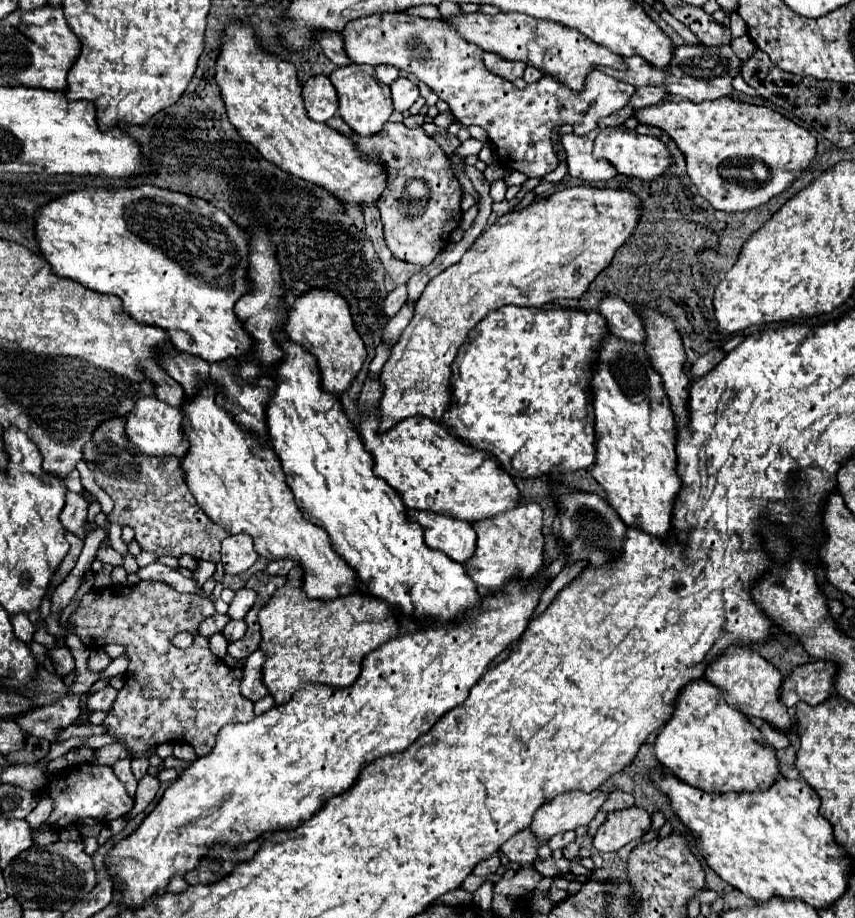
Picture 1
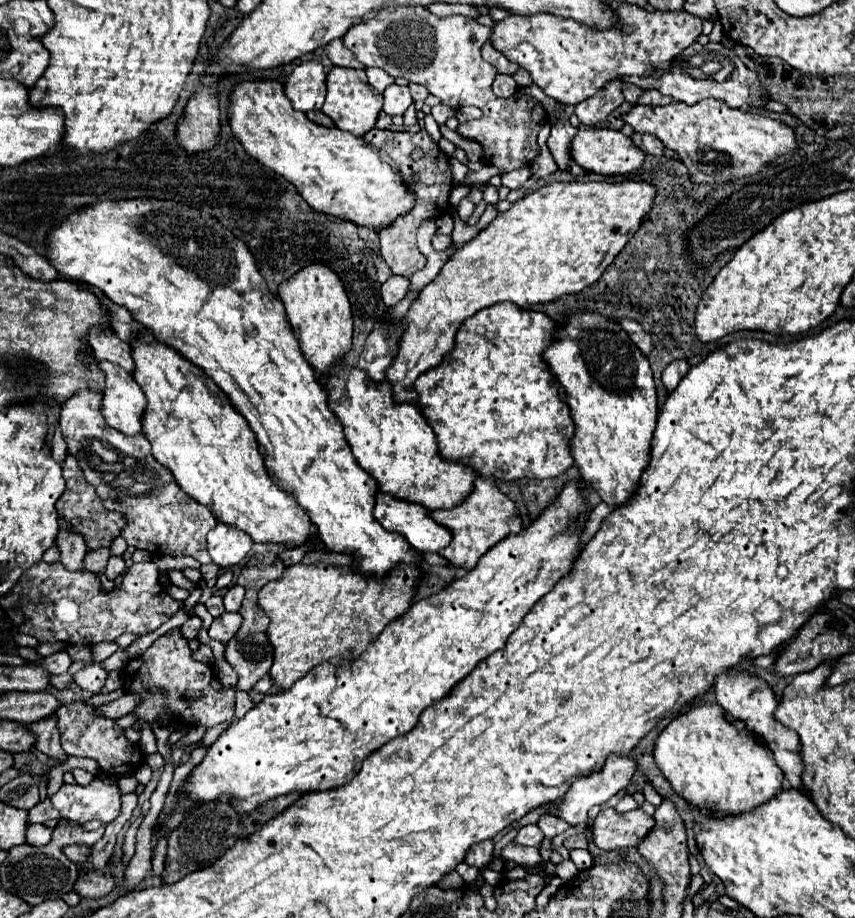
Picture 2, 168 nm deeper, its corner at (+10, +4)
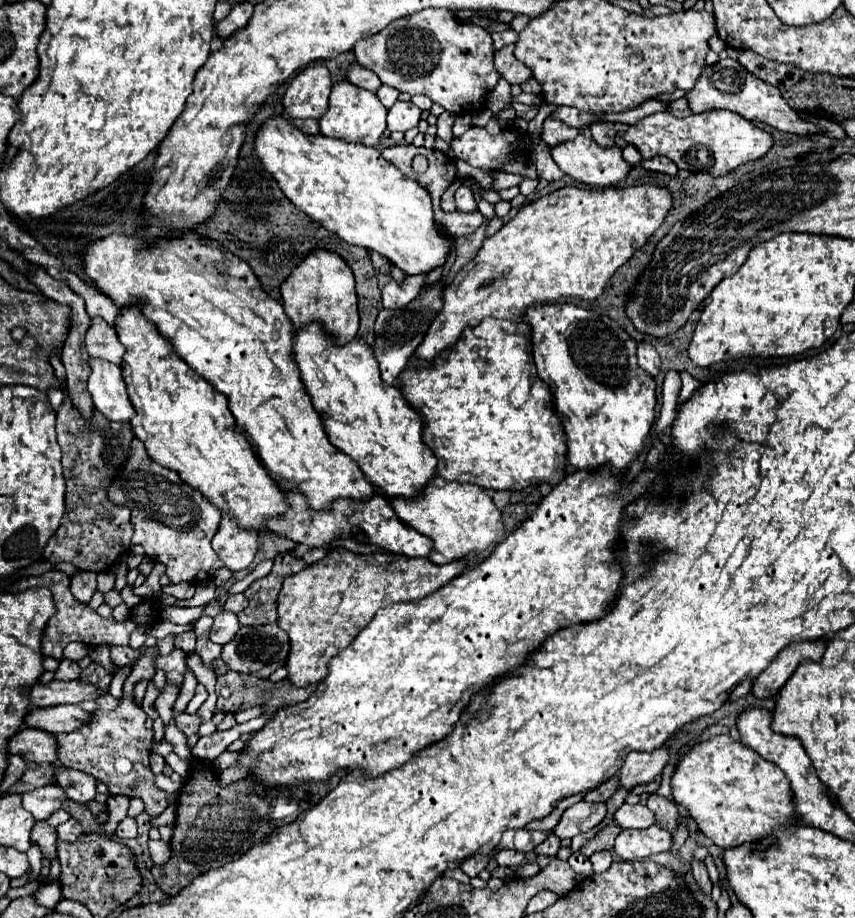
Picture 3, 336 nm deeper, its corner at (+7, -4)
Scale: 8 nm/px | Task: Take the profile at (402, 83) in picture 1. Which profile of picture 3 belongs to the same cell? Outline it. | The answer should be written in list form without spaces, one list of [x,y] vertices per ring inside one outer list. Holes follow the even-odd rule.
[[[397,101],[389,111],[387,111],[387,129],[389,131],[409,131],[417,127],[421,119],[421,109],[415,107],[411,101]]]

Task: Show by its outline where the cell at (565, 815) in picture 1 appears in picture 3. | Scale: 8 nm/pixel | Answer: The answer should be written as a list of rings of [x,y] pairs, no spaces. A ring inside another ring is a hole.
[[[659,747],[647,753],[631,751],[619,769],[617,789],[631,789],[635,785],[651,783],[661,773],[667,759],[667,747]]]

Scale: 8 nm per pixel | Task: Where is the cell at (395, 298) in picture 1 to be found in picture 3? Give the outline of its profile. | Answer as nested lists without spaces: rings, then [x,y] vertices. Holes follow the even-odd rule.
[[[427,273],[425,275],[411,275],[403,283],[389,281],[381,291],[383,293],[383,307],[385,309],[405,307],[407,303],[411,303],[419,295],[421,287],[425,285],[425,279],[427,279]]]

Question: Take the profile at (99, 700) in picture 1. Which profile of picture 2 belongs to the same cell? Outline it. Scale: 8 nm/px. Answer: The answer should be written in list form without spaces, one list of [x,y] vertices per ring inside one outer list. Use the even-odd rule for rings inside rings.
[[[92,663],[74,673],[74,683],[80,685],[82,689],[88,689],[90,693],[100,693],[100,689],[106,683],[106,677],[108,677],[108,673],[102,667],[102,663]]]

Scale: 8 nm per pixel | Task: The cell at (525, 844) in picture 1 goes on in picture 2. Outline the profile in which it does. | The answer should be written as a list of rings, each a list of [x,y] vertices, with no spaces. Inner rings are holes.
[[[526,825],[526,827],[522,827],[522,829],[518,831],[518,835],[516,835],[514,841],[520,843],[520,845],[540,847],[542,839],[544,839],[544,833],[538,829],[538,825]]]

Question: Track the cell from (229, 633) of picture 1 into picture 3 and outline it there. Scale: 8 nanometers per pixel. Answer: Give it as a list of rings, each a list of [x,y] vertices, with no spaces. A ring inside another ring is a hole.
[[[223,611],[223,613],[219,613],[215,617],[215,623],[211,627],[211,641],[219,643],[219,645],[225,645],[225,643],[229,643],[237,635],[239,627],[241,625],[239,625],[237,615]]]

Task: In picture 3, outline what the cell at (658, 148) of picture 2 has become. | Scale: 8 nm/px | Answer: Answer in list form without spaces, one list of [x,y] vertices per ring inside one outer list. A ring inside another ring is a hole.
[[[659,155],[659,157],[651,157],[651,159],[643,159],[641,165],[649,171],[657,171],[657,173],[665,173],[665,175],[677,175],[677,165],[673,161],[669,161],[667,157]]]

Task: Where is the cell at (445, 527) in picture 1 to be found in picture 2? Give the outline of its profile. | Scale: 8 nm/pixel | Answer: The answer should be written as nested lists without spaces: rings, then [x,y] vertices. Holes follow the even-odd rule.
[[[386,493],[376,495],[374,519],[392,533],[400,533],[416,551],[434,551],[444,549],[452,535],[446,527],[438,525],[428,517],[428,511],[422,505],[410,501],[398,501]]]

